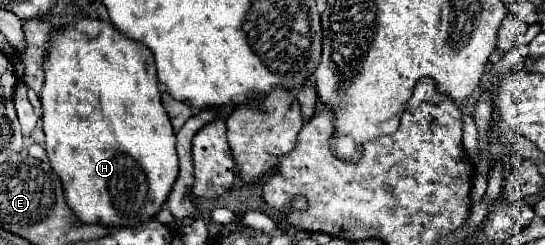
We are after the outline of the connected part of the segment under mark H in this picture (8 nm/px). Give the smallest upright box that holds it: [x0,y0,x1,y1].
[40,17,178,227]

